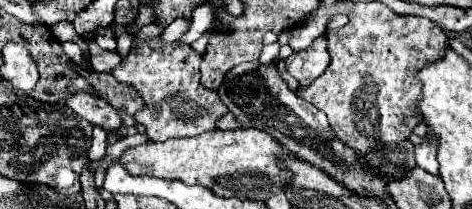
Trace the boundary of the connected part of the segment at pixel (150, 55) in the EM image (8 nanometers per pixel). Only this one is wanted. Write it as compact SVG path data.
M162 37L144 39L142 45L122 59L110 73L116 81L136 89L144 99L144 107L134 115L138 123L146 127L146 135L152 141L166 141L172 137L196 137L200 133L216 129L216 121L228 113L216 91L202 87L200 83L202 55L188 43L166 43Z

